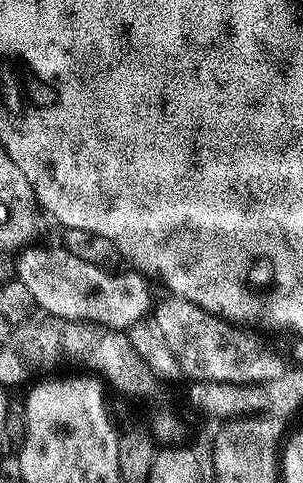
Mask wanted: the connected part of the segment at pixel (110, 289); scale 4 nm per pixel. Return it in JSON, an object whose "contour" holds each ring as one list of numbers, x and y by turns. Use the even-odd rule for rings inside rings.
{"contour":[[57,247,57,249,36,249,24,262,20,265,20,273,18,273,18,280,22,283,26,283,26,287,30,287,30,295,34,295,37,306,49,317,61,317,62,319,70,319,71,321,89,321,95,325,101,325,107,329,119,329,126,331,131,327,133,323,140,320,140,318,149,312,148,309,148,297,144,294,144,285,146,281,141,274,135,271,127,271,128,273,112,273,116,271,105,271,101,266,95,265,94,263,86,263,86,259,78,259,78,255,70,255,68,250,63,247]]}

